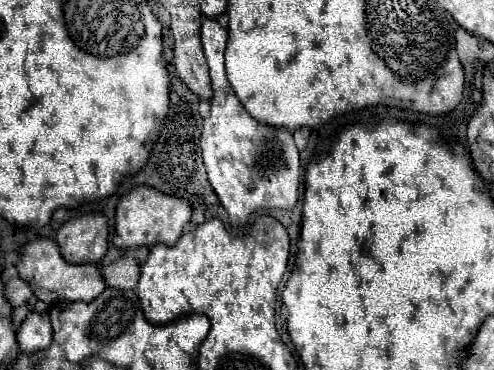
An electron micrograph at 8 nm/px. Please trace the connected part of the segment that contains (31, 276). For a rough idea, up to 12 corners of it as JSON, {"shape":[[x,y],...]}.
{"shape":[[57,242],[25,244],[19,276],[47,304],[89,302],[107,286],[99,264],[69,264]]}

